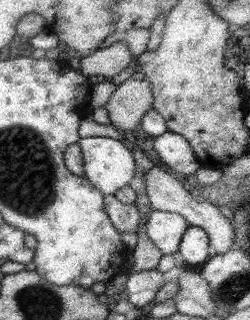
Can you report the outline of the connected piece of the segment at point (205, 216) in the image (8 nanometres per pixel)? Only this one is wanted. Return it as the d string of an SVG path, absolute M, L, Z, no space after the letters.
M153 166L148 172L143 175L144 188L149 200L151 210L160 210L162 212L176 213L186 221L189 227L200 227L206 232L209 238L208 259L213 255L225 253L232 248L232 240L234 240L234 228L230 226L230 222L206 200L202 200L200 195L191 197L182 187L182 182L173 173L166 173L160 168Z

